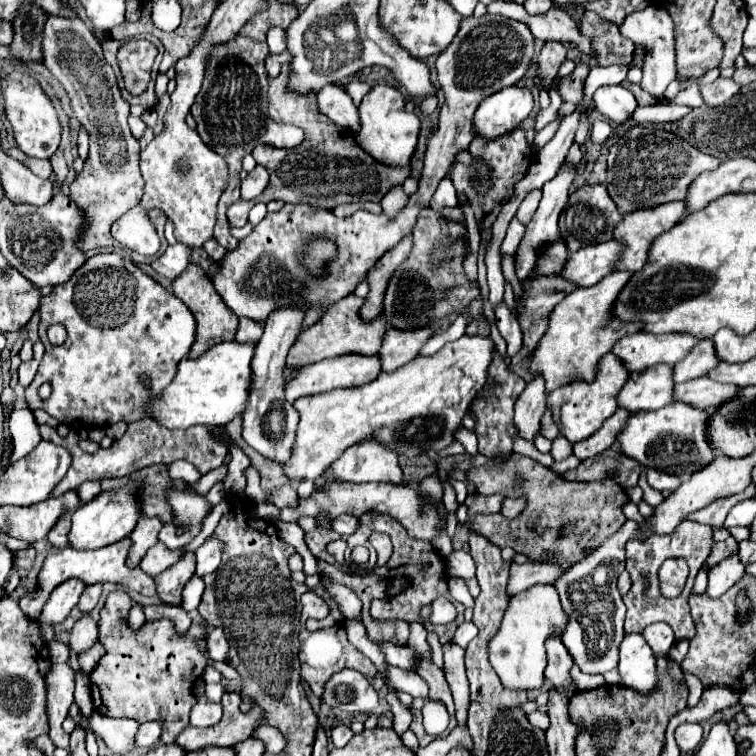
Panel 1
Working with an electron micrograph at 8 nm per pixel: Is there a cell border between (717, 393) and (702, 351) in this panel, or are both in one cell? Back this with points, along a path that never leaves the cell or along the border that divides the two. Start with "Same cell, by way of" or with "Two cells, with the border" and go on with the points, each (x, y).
Two cells, with the border (676, 383), (688, 382), (689, 380), (694, 380), (695, 378), (701, 378), (701, 376), (707, 376)

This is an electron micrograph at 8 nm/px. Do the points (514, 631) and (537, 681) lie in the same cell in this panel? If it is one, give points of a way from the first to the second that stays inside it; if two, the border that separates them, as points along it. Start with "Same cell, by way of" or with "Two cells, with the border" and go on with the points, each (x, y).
Same cell, by way of (531, 650)

